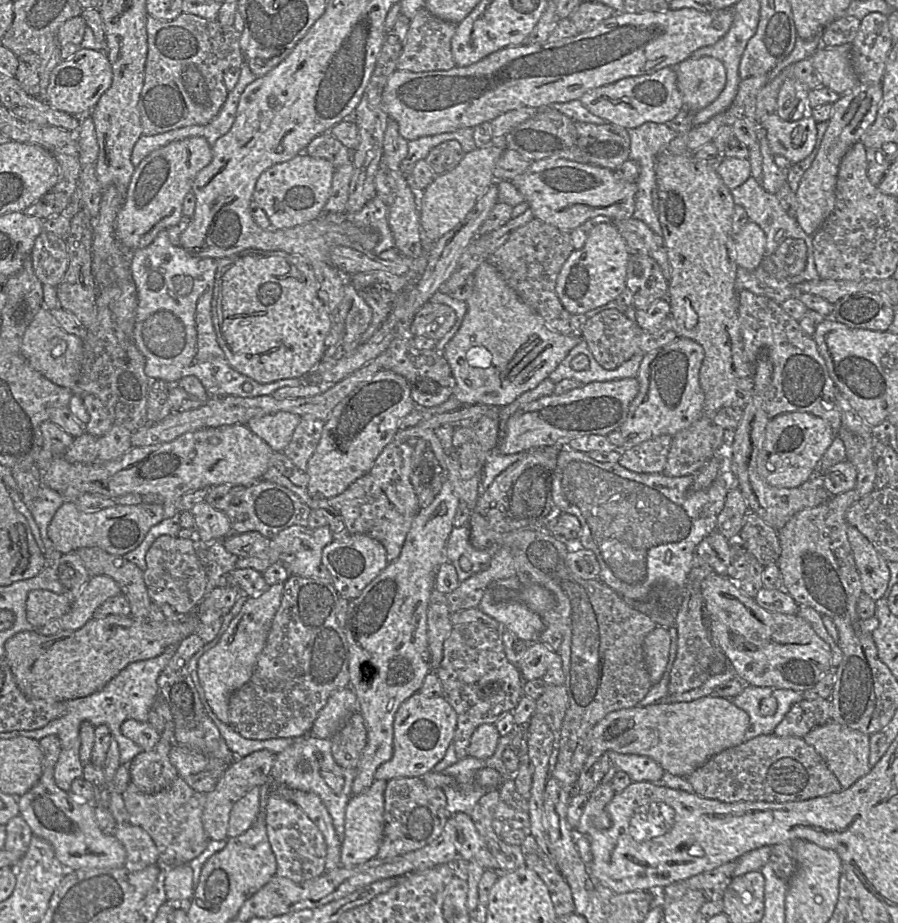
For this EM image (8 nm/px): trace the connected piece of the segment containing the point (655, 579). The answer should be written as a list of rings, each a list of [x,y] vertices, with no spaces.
[[[562,446],[557,457],[557,464],[553,472],[552,479],[552,500],[553,505],[557,506],[562,512],[576,516],[580,521],[580,531],[578,534],[579,543],[585,549],[592,550],[600,564],[598,578],[615,590],[623,599],[645,600],[651,590],[658,584],[664,584],[672,588],[683,589],[685,587],[687,575],[691,569],[694,552],[698,544],[716,528],[717,517],[722,511],[726,495],[733,486],[732,481],[725,473],[725,469],[716,477],[711,485],[703,490],[694,491],[691,489],[694,475],[680,477],[670,477],[661,473],[636,473],[622,467],[618,462],[602,463],[588,456],[587,453],[576,451],[568,446]]]

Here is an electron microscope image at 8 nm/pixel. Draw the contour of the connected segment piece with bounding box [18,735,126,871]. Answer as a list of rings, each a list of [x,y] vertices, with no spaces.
[[[48,735],[39,743],[43,752],[42,775],[28,792],[18,798],[19,815],[34,835],[51,844],[55,856],[66,870],[123,867],[126,860],[125,848],[113,834],[104,834],[98,827],[93,804],[76,799],[54,782],[54,768],[60,754],[59,738]]]

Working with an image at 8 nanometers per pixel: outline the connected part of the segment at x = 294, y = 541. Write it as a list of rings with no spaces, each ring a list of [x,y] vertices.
[[[293,525],[280,531],[275,538],[270,539],[271,542],[267,549],[267,558],[239,557],[236,562],[236,569],[251,568],[263,573],[269,566],[279,564],[290,575],[297,575],[304,578],[317,578],[332,582],[329,570],[322,563],[322,552],[325,546],[333,540],[334,538],[328,525],[319,528]]]

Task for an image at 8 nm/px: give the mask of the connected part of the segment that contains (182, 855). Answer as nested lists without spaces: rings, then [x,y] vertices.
[[[180,776],[168,788],[155,794],[144,793],[130,782],[122,792],[122,797],[128,823],[140,826],[151,836],[163,867],[187,864],[206,849],[210,840],[202,821],[206,794],[192,789]]]

